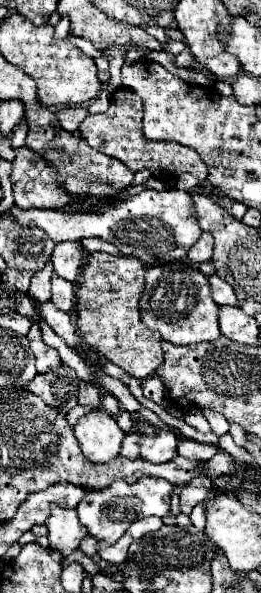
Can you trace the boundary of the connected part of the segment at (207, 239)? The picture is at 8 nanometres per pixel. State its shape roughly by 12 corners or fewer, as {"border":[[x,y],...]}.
{"border":[[203,232],[187,258],[193,264],[211,260],[213,236]]}

